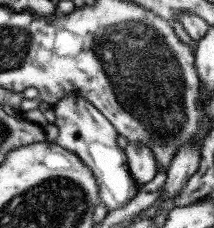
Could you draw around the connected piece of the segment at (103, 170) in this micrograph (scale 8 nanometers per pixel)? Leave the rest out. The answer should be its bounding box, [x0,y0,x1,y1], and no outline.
[52,94,142,212]

